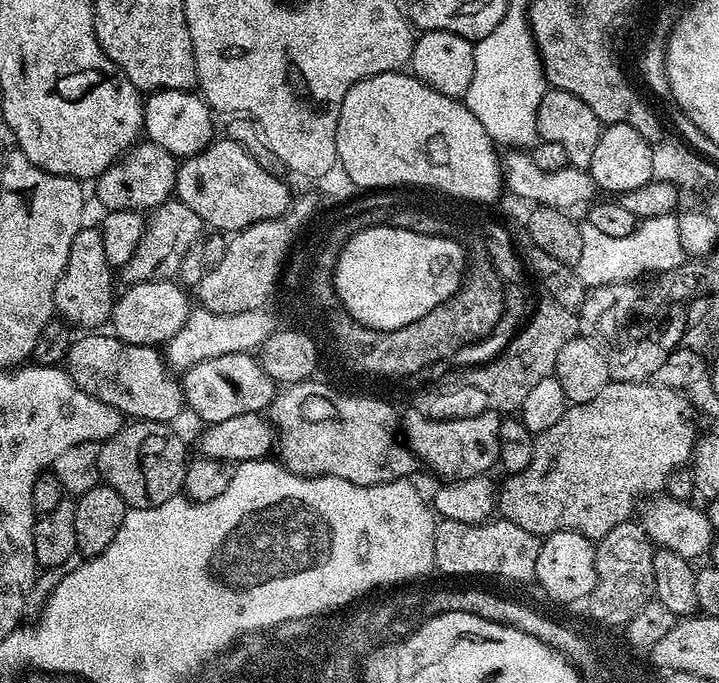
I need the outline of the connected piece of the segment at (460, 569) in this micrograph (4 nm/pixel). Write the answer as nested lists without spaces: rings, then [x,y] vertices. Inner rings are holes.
[[[503,518],[489,519],[487,524],[467,524],[441,519],[434,534],[435,567],[441,568],[448,576],[501,576],[504,580],[531,581],[536,574],[540,546],[541,541],[538,537]]]

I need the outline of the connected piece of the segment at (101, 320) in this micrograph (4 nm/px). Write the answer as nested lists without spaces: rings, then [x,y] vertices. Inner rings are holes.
[[[85,226],[78,230],[78,234],[74,234],[74,242],[70,242],[70,258],[66,258],[66,270],[62,270],[62,278],[58,278],[58,286],[54,290],[54,312],[59,319],[67,322],[69,325],[75,326],[77,324],[78,327],[84,328],[80,330],[100,330],[100,328],[109,323],[112,318],[112,306],[114,303],[114,291],[112,292],[112,276],[114,280],[114,269],[111,268],[106,262],[106,253],[102,246],[102,234],[100,233],[99,227],[96,226]]]

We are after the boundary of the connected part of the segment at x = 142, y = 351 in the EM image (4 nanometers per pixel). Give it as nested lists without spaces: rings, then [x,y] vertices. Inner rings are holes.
[[[84,334],[81,340],[73,339],[68,345],[66,371],[68,377],[86,394],[98,398],[106,406],[123,412],[125,417],[137,420],[175,421],[175,416],[185,411],[184,390],[173,369],[164,362],[163,355],[147,344],[127,344],[114,334]]]

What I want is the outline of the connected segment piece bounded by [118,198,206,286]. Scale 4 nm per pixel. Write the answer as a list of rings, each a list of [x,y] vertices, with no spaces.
[[[178,199],[167,200],[147,213],[142,242],[138,242],[138,250],[134,250],[134,258],[126,262],[126,266],[119,269],[118,276],[125,281],[125,285],[141,284],[151,280],[167,280],[175,277],[182,266],[182,260],[187,251],[205,235],[206,225],[190,206],[186,206]]]

